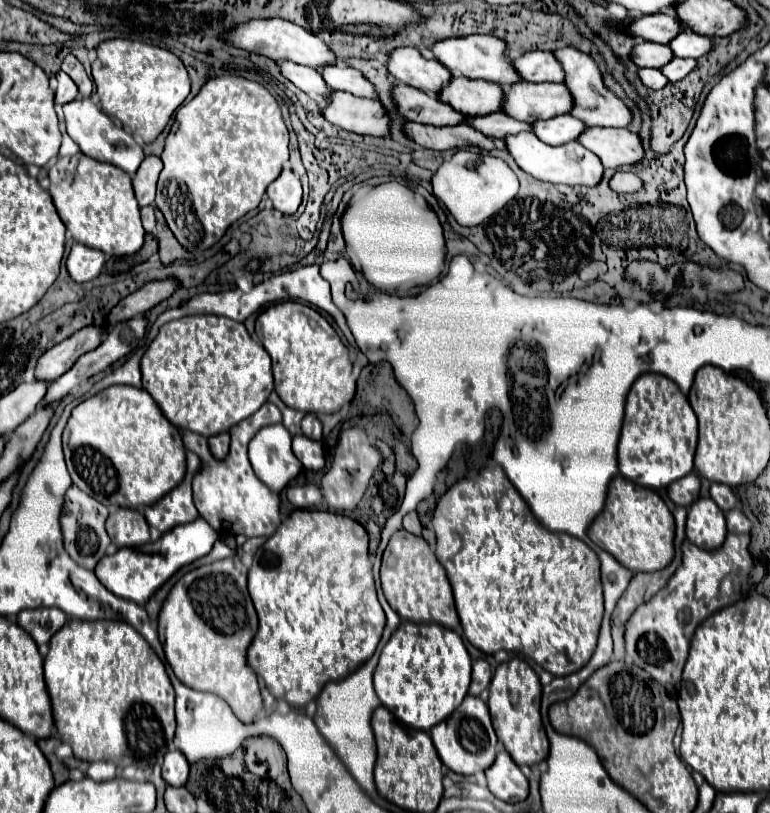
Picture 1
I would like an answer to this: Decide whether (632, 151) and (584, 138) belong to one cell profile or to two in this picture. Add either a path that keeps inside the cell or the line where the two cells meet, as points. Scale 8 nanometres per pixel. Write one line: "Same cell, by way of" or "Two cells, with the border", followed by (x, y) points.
Same cell, by way of (608, 146)

